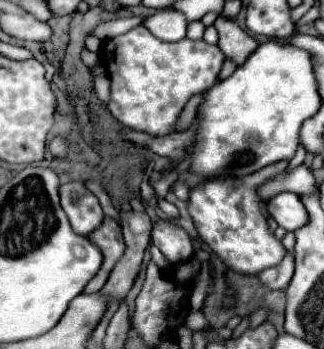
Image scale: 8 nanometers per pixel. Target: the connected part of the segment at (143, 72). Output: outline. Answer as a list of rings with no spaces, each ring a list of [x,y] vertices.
[[[135,26],[127,34],[115,36],[111,40],[103,42],[101,62],[111,80],[111,96],[109,96],[107,108],[123,126],[129,126],[131,130],[145,132],[151,136],[167,136],[167,134],[175,132],[179,114],[183,112],[189,98],[197,92],[209,90],[217,82],[223,60],[225,60],[225,56],[219,50],[219,46],[211,46],[203,40],[193,42],[189,38],[183,38],[179,42],[161,42],[145,26]]]

